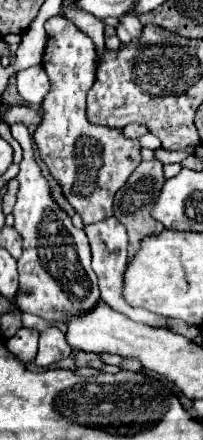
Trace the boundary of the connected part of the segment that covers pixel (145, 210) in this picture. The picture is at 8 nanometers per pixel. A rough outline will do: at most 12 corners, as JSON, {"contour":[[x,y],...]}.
{"contour":[[142,161],[114,197],[128,229],[128,259],[164,225],[150,217],[164,185],[162,163]]}

